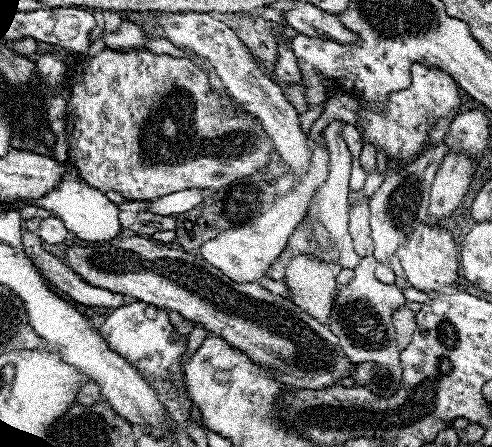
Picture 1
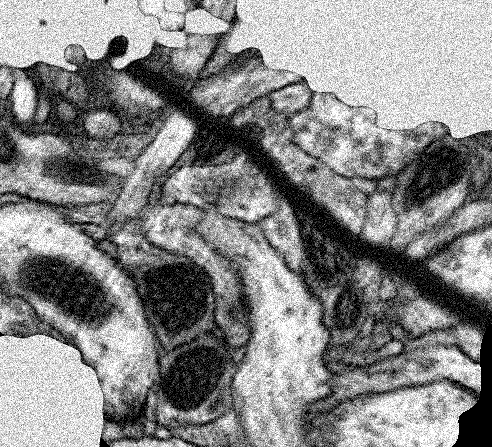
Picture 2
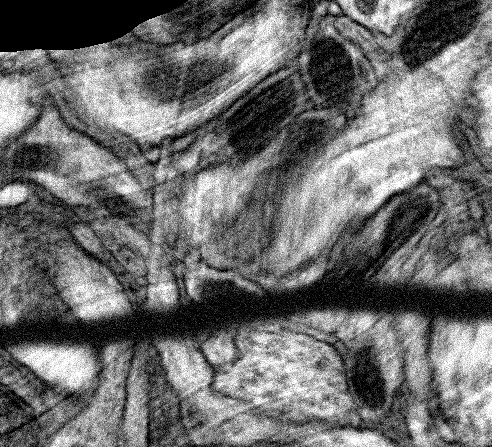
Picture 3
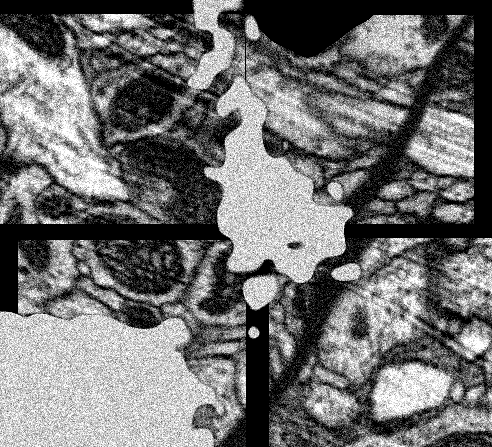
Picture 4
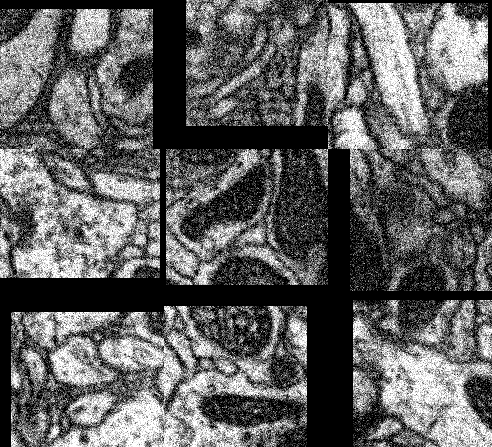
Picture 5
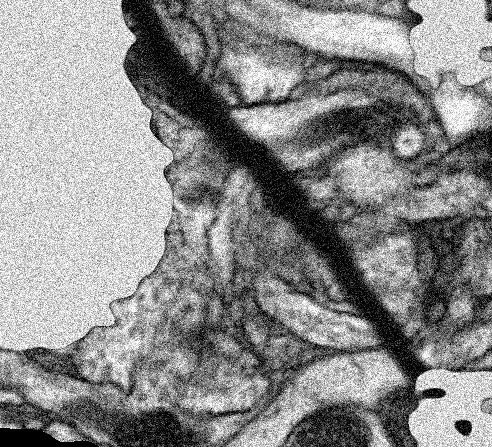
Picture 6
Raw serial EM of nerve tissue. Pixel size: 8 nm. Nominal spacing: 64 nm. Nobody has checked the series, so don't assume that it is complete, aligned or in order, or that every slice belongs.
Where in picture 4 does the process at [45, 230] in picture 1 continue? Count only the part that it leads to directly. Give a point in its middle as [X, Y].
[397, 191]

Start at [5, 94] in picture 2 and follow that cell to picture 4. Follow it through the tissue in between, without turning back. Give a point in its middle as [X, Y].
[447, 213]

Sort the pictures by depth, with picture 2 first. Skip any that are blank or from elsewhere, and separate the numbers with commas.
2, 3, 4, 5, 6, 1

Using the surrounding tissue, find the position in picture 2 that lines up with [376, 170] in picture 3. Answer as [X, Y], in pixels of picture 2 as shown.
[296, 328]

